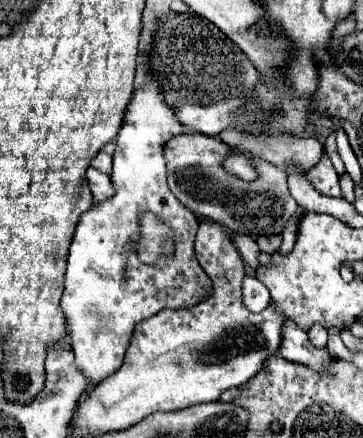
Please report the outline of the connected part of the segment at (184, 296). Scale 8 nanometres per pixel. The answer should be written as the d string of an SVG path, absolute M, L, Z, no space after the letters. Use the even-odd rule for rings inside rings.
M148 71L148 83L134 93L116 139L114 169L110 175L114 197L96 203L80 217L70 245L66 289L60 307L66 319L76 369L88 381L80 399L86 399L94 385L120 369L136 323L166 307L192 307L212 291L212 281L194 255L198 217L188 211L166 185L162 145L178 133L182 133L182 125L174 117L172 109L164 105L158 85ZM144 211L158 215L174 233L174 253L160 257L152 265L142 263L136 251L140 241L138 215Z

